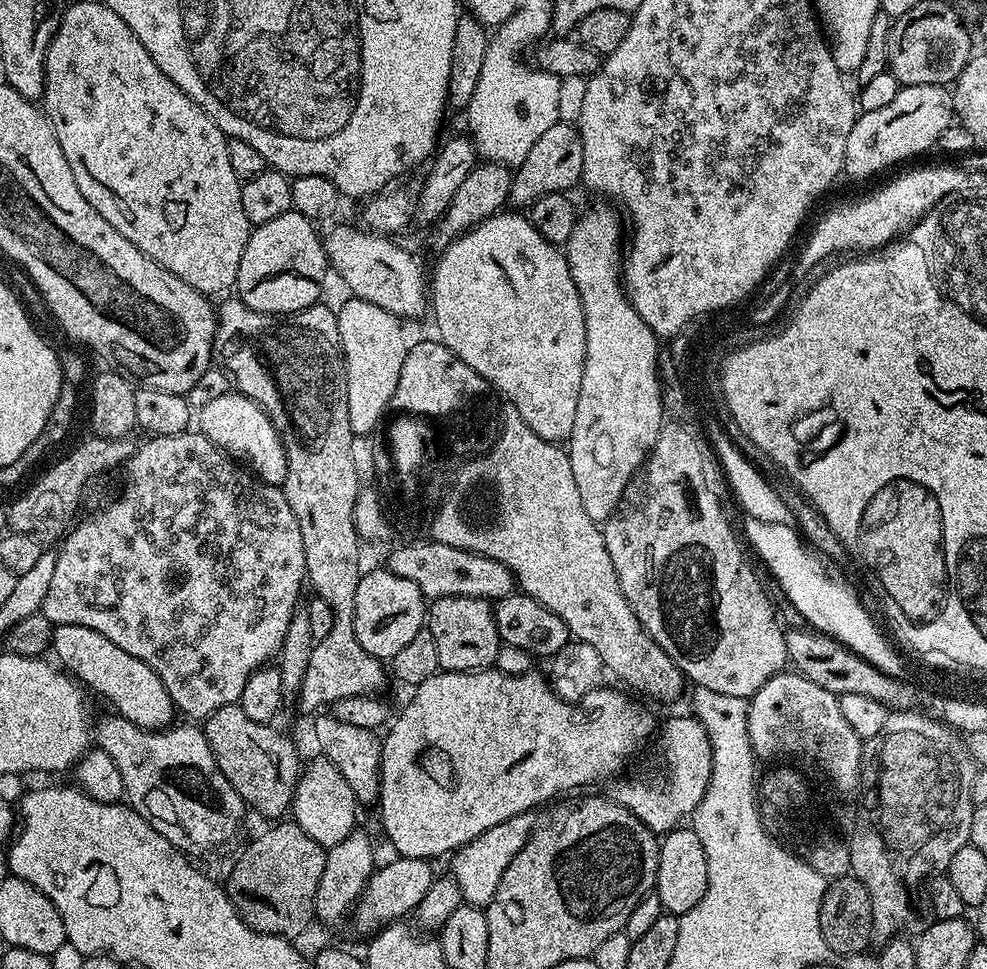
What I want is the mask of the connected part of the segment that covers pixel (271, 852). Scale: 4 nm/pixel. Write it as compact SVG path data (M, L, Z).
M276 822L273 828L268 828L261 834L257 840L252 840L244 848L244 853L236 860L236 865L232 868L232 873L228 876L228 884L226 883L226 891L230 902L236 907L236 912L243 918L244 924L250 926L255 932L261 932L267 936L283 936L285 938L297 938L307 930L311 924L314 924L316 907L314 906L314 898L318 894L318 881L322 879L322 866L326 866L326 858L324 857L326 849L318 842L314 842L314 838L310 838L310 834L306 834L306 830L299 828L295 822L287 822L288 824L280 824L284 822Z

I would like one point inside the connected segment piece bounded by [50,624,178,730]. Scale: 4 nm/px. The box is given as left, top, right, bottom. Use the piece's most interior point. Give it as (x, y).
(139, 696)

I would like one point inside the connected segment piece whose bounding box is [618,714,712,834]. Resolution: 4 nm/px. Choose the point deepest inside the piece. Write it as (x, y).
(662, 802)

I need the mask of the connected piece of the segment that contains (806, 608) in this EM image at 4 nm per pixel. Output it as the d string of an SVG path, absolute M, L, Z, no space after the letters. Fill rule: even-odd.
M745 517L743 521L749 542L776 578L789 602L809 623L809 627L840 640L847 648L854 649L860 657L884 673L888 670L896 672L896 666L886 662L886 646L876 630L870 626L867 613L856 606L854 596L846 590L850 582L842 570L840 572L830 561L808 551L799 534L792 528L793 525L789 523L762 523L749 517Z

